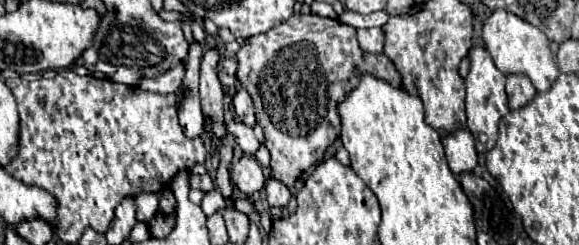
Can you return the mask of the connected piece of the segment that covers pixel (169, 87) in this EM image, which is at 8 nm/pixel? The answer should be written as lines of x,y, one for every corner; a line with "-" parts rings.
179,64
171,70
167,70
163,74
163,78
153,78
153,80
141,80
139,88
141,90
149,90
149,92
159,92
159,94
171,94
177,92
181,82
183,82
183,74
185,74
185,66

